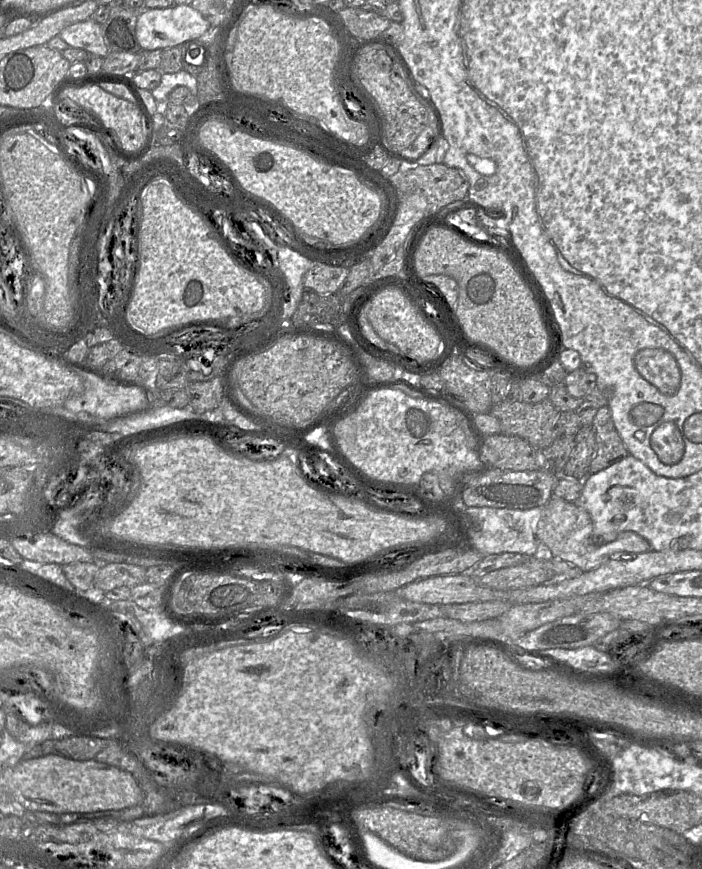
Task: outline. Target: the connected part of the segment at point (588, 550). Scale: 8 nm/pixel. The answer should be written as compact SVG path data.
M552 495L542 508L535 536L549 549L553 557L571 562L584 572L592 570L610 559L620 559L621 554L638 554L651 549L645 538L632 531L621 532L615 540L594 546L591 544L592 530L592 520L587 511L573 502Z

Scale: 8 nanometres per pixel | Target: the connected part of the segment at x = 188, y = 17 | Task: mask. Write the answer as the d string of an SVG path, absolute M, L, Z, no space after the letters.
M172 5L167 8L146 9L138 17L136 38L141 50L165 50L182 46L188 41L205 40L211 34L211 25L191 5Z

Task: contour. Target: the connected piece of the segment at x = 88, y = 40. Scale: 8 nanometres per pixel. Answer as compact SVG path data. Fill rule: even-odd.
M91 18L64 28L59 37L70 47L83 49L89 54L105 58L109 53L101 24Z

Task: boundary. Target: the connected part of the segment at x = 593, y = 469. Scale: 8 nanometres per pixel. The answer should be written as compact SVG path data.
M609 406L598 408L592 426L596 438L596 452L589 466L589 474L595 474L629 455L615 428Z

